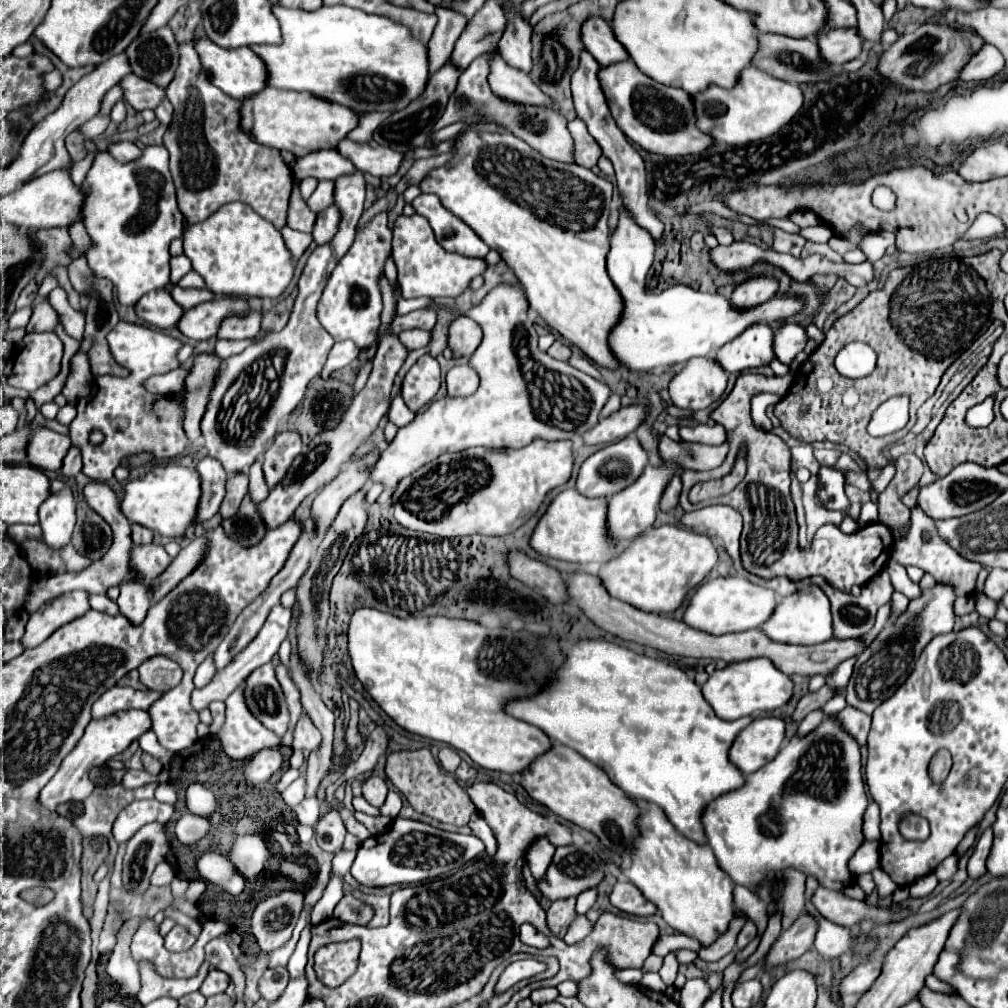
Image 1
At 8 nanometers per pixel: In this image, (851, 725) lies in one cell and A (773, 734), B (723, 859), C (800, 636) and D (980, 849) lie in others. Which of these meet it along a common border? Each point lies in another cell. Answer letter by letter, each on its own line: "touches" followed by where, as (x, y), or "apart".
A: apart
B: touches (846, 731)
C: apart
D: apart

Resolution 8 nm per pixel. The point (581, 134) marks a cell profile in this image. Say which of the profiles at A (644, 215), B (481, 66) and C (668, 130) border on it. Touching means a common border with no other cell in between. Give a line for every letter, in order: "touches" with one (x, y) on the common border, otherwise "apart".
A: touches (590, 135)
B: touches (573, 142)
C: apart

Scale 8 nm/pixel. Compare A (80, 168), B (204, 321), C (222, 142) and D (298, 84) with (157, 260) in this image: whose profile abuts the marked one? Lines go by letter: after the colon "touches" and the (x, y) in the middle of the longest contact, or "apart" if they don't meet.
A: touches (88, 169)
B: apart
C: touches (173, 182)
D: apart

